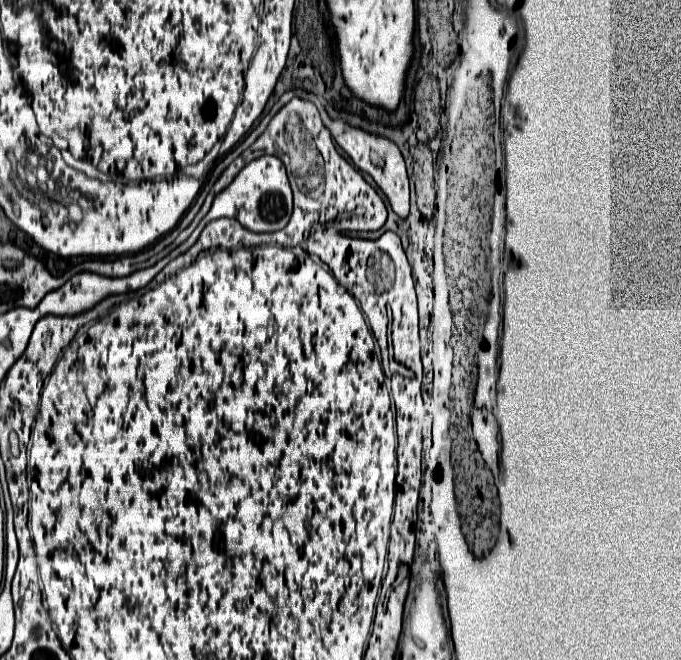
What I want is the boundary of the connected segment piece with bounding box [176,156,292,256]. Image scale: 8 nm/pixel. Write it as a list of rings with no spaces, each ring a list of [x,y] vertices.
[[[260,156],[260,158],[252,160],[250,164],[246,164],[238,172],[238,176],[232,180],[232,184],[226,186],[214,198],[210,212],[202,218],[202,222],[194,230],[194,234],[182,246],[176,248],[176,256],[186,252],[196,242],[200,230],[216,218],[234,218],[252,232],[276,232],[288,224],[290,216],[292,216],[292,190],[290,190],[290,182],[286,176],[286,168],[284,168],[282,160],[276,156]]]

